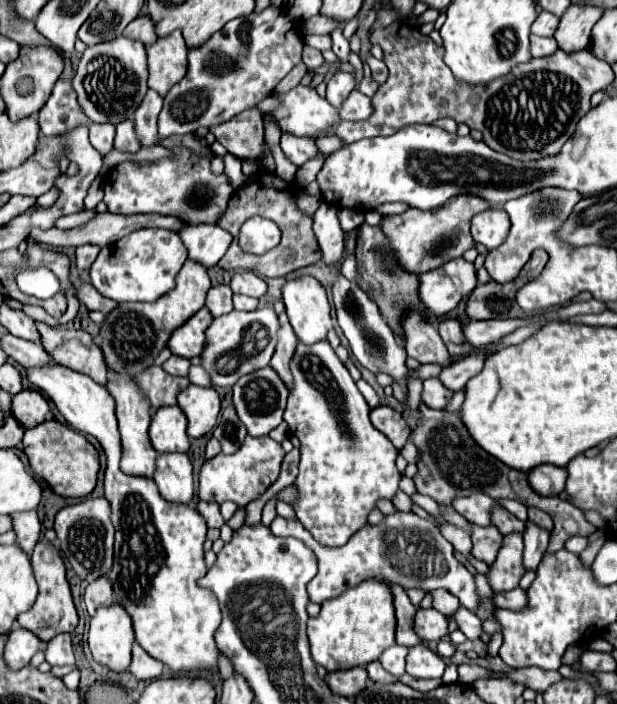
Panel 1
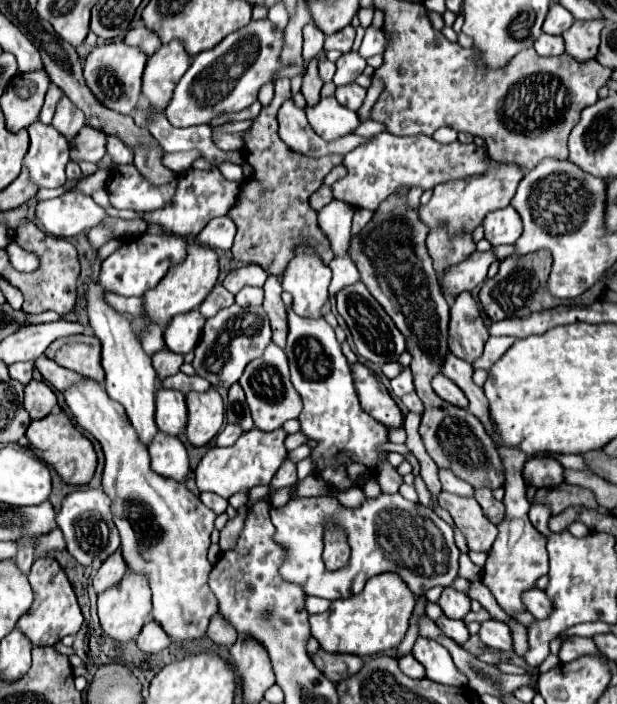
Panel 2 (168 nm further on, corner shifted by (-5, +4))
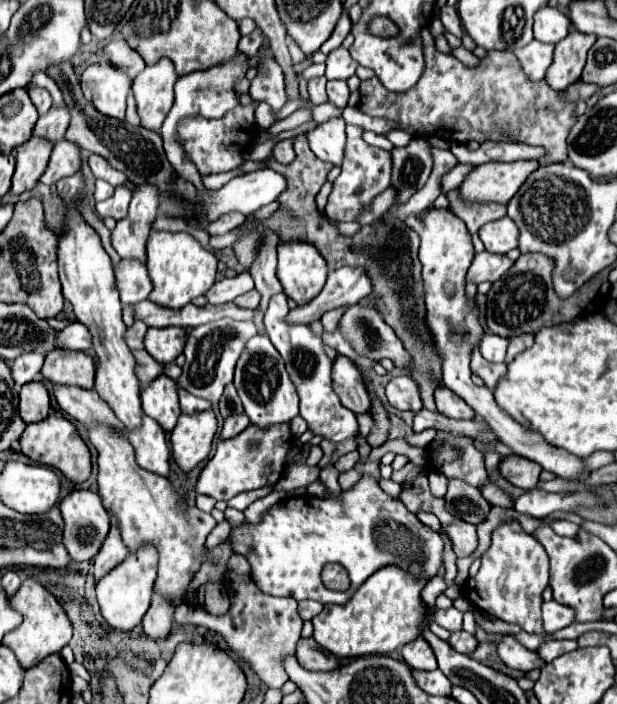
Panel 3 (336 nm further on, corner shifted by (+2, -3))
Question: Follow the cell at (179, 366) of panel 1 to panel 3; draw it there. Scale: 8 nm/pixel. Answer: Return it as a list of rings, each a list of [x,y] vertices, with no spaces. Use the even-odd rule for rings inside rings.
[[[133,351],[133,355],[137,359],[137,377],[143,387],[155,381],[155,377],[163,375],[163,365],[155,361],[147,351]]]

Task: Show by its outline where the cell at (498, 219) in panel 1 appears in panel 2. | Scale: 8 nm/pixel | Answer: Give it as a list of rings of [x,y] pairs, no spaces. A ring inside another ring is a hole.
[[[512,206],[486,214],[482,226],[486,230],[486,240],[492,246],[514,244],[522,234],[522,220]]]

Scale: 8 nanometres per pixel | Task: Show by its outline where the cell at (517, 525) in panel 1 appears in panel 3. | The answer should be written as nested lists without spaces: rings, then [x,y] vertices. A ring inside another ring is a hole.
[[[449,481],[449,491],[445,495],[447,501],[447,509],[459,517],[463,517],[465,521],[479,525],[481,521],[485,521],[491,505],[483,499],[481,491],[467,485],[465,481]]]

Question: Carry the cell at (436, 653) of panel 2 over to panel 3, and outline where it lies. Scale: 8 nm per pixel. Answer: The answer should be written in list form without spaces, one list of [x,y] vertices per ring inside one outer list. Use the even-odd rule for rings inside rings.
[[[417,637],[411,643],[407,643],[401,649],[401,655],[411,669],[419,669],[419,671],[435,671],[437,669],[435,655],[423,637]]]

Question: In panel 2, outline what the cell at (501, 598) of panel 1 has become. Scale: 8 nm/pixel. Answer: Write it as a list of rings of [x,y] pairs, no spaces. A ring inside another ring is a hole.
[[[538,588],[528,590],[522,598],[524,598],[524,602],[526,602],[528,612],[532,612],[536,620],[548,618],[548,616],[552,614],[552,610],[554,610],[554,606],[552,606],[550,598],[546,596],[546,592],[542,592],[542,590],[538,590]]]

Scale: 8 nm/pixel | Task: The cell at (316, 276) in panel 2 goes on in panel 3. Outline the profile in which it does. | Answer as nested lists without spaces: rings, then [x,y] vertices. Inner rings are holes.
[[[311,243],[277,245],[279,265],[277,277],[283,293],[297,305],[305,305],[317,297],[327,279],[327,265]]]

